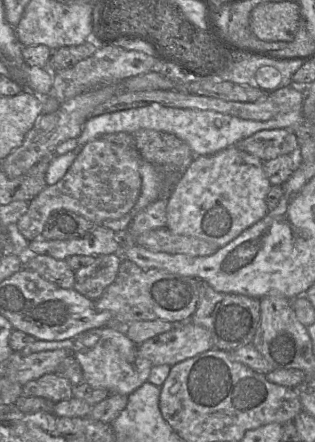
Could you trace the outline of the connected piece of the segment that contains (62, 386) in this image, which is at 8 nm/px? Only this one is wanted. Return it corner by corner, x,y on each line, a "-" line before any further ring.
57,373
45,374
22,386
22,396
39,397
54,403
73,397
74,385

